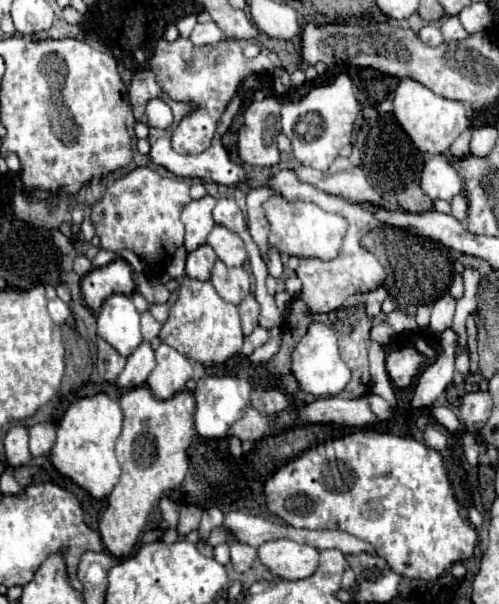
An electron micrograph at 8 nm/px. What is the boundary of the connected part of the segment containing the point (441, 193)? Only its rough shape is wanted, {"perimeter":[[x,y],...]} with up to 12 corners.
{"perimeter":[[445,154],[423,166],[421,188],[429,198],[449,202],[463,180]]}

